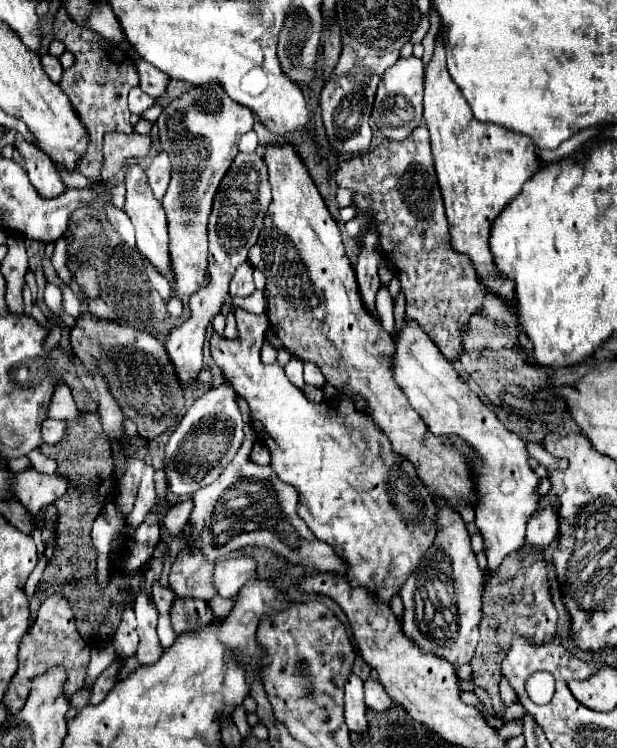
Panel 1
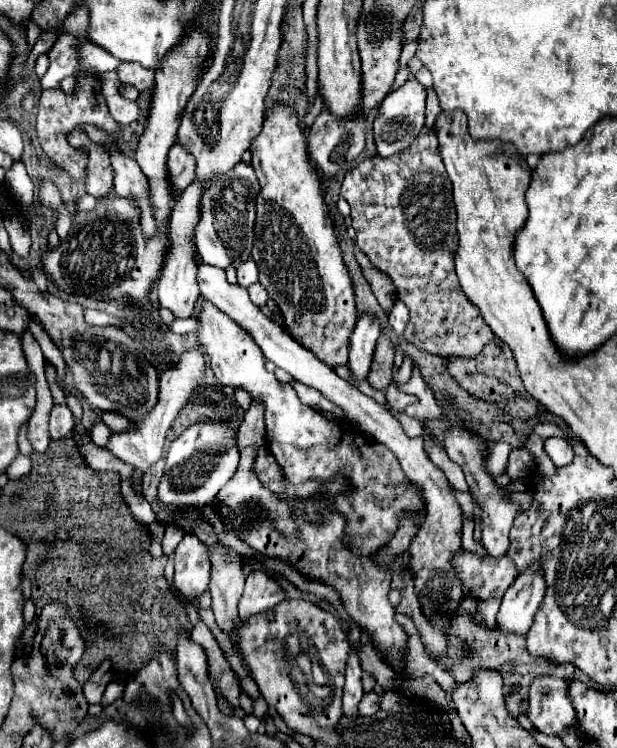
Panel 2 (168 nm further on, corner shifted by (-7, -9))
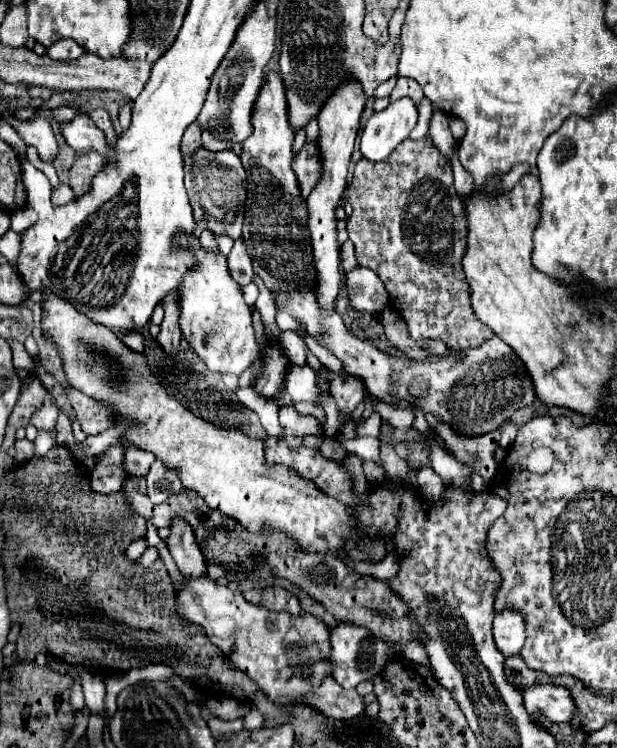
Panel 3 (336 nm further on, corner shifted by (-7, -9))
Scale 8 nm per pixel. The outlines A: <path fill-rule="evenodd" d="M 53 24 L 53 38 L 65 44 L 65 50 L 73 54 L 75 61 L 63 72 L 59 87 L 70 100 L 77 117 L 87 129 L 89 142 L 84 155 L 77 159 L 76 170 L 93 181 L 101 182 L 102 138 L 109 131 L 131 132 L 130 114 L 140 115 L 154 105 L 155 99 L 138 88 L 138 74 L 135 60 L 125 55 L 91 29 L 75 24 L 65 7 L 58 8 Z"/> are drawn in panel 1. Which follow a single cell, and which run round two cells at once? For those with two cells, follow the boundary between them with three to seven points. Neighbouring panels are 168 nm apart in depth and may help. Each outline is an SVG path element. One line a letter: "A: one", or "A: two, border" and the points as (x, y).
A: two, border (137, 86), (127, 94), (127, 106), (130, 113)

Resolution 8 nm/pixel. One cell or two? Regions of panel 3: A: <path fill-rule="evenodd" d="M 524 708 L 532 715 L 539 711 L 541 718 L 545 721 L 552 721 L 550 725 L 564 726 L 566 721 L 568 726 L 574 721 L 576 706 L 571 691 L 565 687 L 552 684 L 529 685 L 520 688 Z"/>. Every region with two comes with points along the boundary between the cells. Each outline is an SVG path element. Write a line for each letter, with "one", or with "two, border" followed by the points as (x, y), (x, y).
A: one

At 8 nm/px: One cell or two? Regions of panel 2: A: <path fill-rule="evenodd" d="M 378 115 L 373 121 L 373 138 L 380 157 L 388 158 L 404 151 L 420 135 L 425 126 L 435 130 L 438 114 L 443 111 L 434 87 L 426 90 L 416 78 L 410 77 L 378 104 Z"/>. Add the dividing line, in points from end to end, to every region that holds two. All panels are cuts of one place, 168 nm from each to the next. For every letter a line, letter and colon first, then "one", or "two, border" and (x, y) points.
A: two, border (427, 90), (424, 105), (425, 125)

